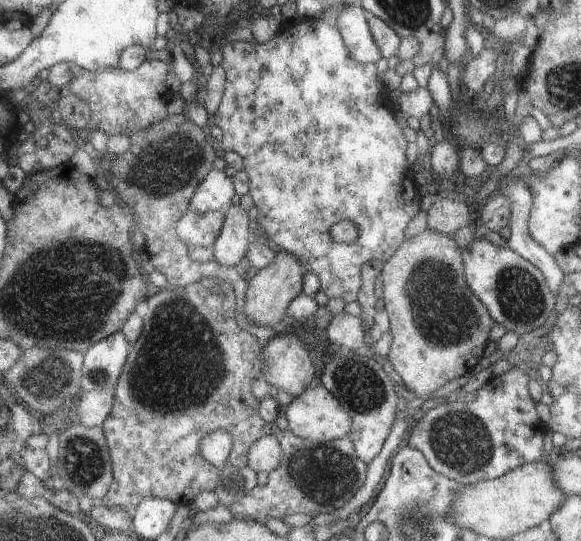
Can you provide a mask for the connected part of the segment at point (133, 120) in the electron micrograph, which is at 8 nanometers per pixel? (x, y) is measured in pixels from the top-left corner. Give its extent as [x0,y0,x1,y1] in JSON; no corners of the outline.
[66,60,174,136]

